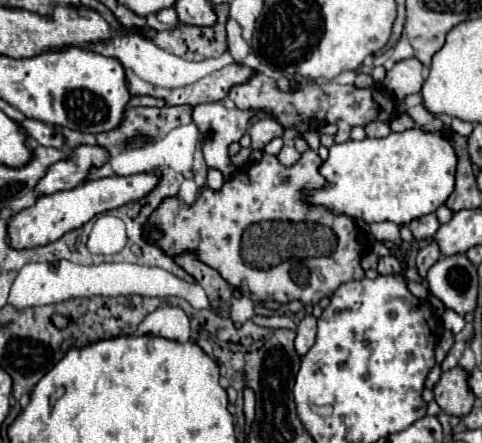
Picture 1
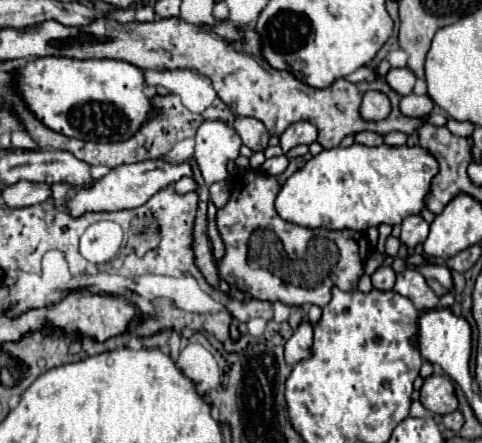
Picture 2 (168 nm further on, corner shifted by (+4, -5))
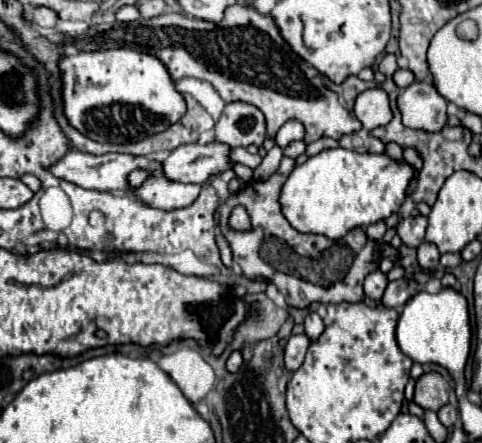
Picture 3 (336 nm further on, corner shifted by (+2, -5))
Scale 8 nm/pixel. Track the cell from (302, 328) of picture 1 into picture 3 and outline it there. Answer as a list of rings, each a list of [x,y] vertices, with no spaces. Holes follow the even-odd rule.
[[[291,335],[291,339],[285,345],[285,367],[287,367],[287,371],[299,369],[299,365],[305,359],[309,343],[311,341],[307,335]]]

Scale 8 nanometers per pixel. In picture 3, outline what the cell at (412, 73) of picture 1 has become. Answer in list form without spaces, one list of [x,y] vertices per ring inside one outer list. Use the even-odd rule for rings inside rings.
[[[397,69],[395,75],[393,75],[393,79],[395,79],[395,83],[397,83],[399,89],[405,89],[405,87],[409,87],[415,81],[415,75],[411,71],[407,71],[407,69]]]

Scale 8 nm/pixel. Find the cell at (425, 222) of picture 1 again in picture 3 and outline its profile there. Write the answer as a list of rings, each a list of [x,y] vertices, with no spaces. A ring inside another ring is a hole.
[[[423,215],[407,217],[407,219],[399,221],[397,235],[403,239],[405,245],[419,247],[425,239],[425,229],[427,229],[427,217],[423,217]]]

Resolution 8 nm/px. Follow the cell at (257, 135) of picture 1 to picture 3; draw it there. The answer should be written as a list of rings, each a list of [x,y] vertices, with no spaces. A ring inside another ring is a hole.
[[[229,103],[215,123],[215,141],[229,147],[261,147],[265,141],[265,117],[249,103]]]

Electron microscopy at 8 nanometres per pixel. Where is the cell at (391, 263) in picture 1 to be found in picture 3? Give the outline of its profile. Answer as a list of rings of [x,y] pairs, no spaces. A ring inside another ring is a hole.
[[[381,269],[369,273],[367,279],[365,279],[365,295],[371,297],[371,299],[375,299],[375,301],[379,301],[383,297],[383,291],[385,291],[387,283],[389,283],[387,275]]]

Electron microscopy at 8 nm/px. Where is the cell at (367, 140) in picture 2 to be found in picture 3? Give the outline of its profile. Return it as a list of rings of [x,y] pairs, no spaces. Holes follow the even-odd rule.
[[[365,129],[351,133],[351,135],[343,135],[339,145],[343,149],[351,149],[351,151],[359,151],[359,153],[383,153],[385,151],[385,143],[377,137],[373,137]]]

